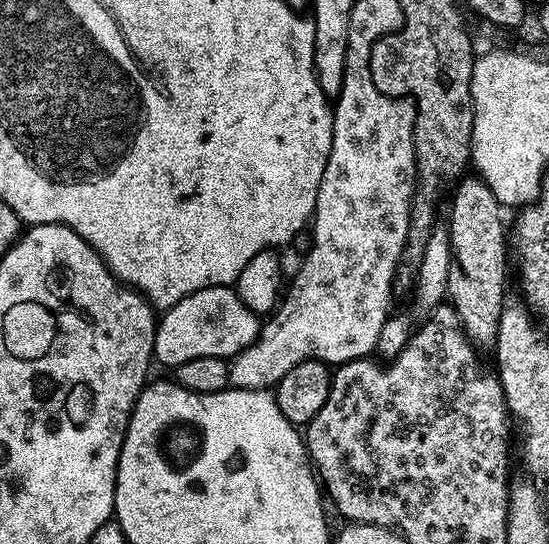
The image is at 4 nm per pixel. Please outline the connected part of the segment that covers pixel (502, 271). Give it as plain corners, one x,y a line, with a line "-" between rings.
465,175
459,178
456,187
452,211
446,220
449,242
452,244
447,300
460,317
464,334
477,346
491,346
498,335
498,323
502,319
506,300
504,284
508,281
510,241
506,236
506,225
504,229
504,217
500,214
500,200
494,191
490,191
488,184
479,176

